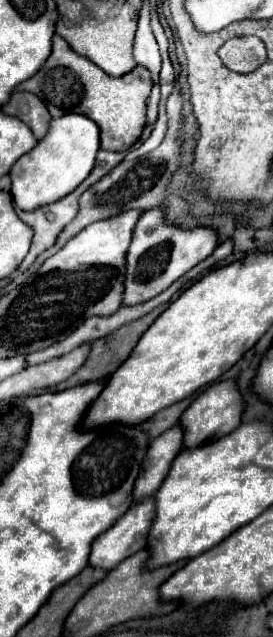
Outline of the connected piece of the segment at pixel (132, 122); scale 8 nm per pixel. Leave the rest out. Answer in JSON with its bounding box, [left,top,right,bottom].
[16,34,152,152]

